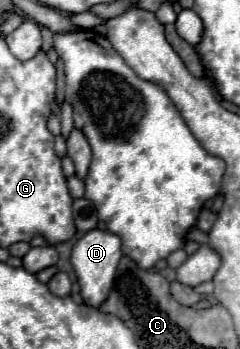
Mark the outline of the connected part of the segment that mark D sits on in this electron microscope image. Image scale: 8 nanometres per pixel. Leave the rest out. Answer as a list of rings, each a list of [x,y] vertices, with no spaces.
[[[98,228],[86,232],[72,248],[72,266],[74,272],[78,276],[80,282],[80,294],[84,298],[84,302],[92,308],[100,308],[102,302],[108,298],[112,282],[114,282],[114,274],[118,268],[118,262],[122,258],[122,250],[120,250],[120,238],[116,238],[116,234],[110,232],[98,232]]]

